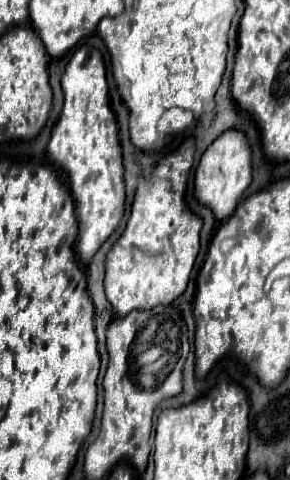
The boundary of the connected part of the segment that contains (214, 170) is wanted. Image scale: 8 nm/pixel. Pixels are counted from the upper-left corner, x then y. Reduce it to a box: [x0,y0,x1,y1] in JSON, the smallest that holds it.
[194,130,252,220]

